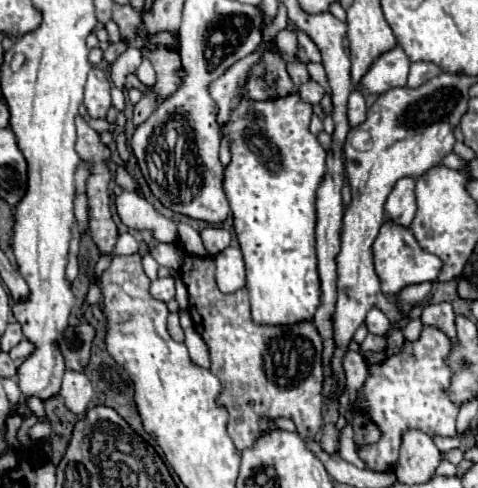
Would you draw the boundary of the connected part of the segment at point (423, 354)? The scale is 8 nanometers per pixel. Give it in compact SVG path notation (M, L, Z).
M424 325L420 337L416 341L404 341L400 353L394 353L380 363L368 365L368 377L358 391L358 397L354 399L358 413L376 423L382 433L378 443L358 447L358 457L366 463L368 471L394 471L400 455L402 435L410 429L420 429L430 437L458 437L456 415L460 411L460 403L454 403L448 397L448 389L454 377L446 363L450 351L450 339L438 327Z

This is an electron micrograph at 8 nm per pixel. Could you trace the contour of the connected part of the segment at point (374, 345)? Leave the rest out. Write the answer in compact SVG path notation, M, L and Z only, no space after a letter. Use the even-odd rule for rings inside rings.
M368 333L366 339L360 343L360 349L362 349L362 353L366 353L366 351L382 353L382 351L386 349L386 339L380 337L380 335L372 335L372 333Z

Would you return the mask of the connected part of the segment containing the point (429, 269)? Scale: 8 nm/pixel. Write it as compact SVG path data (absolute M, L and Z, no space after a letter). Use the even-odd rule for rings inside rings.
M386 219L380 227L376 245L374 245L374 267L382 281L384 293L398 293L408 285L424 283L424 281L436 281L438 271L442 269L442 261L436 255L426 255L418 241L414 239L412 231L408 227L402 227L394 223L392 219Z

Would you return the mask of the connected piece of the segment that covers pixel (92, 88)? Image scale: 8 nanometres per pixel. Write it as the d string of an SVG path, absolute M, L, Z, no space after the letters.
M92 67L88 73L88 83L84 91L84 107L88 109L88 115L92 119L106 119L106 113L112 107L108 73L98 67Z

